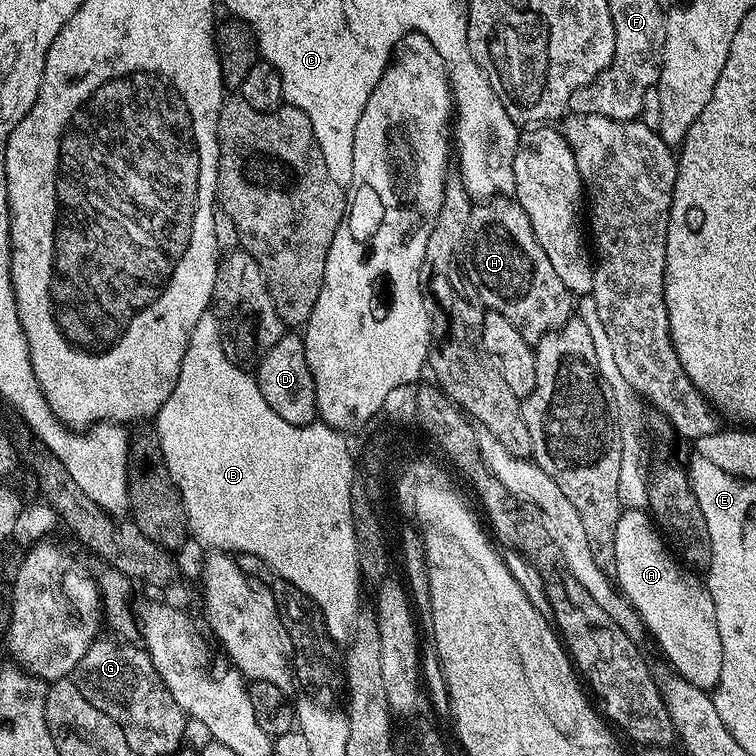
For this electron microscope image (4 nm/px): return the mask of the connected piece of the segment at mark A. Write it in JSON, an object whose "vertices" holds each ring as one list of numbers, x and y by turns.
{"vertices":[[638,508,621,511,618,530,614,534,614,571,619,591,636,607,647,635,656,639,657,646,672,663,671,669,675,675,681,676,695,688,715,689,722,674,722,638,718,638,718,614,714,614,714,598,708,592,705,581,701,577,699,580,695,571,689,570,673,555,647,511]]}

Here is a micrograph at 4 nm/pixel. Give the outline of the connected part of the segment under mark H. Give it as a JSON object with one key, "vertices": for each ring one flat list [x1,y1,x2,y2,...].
{"vertices":[[493,198,479,206,473,207,472,217,468,223,468,243,466,245,466,271,472,285,478,290,480,301,485,309,502,314,514,322,514,327,526,342,535,346,548,332,555,332,565,322,573,319,573,293,558,278,546,250,538,246,534,238,534,226,530,224,526,210,512,198]]}

